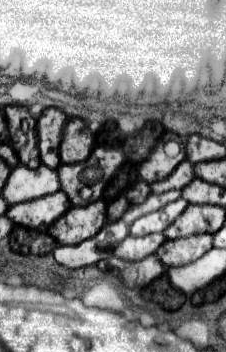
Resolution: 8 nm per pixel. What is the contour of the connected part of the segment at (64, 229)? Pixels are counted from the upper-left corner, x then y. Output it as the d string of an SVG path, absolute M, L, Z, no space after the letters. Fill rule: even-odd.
M103 199L91 201L85 207L71 207L63 217L59 217L49 227L49 233L61 245L75 245L99 233L99 229L107 221L105 213L107 213L107 205Z

